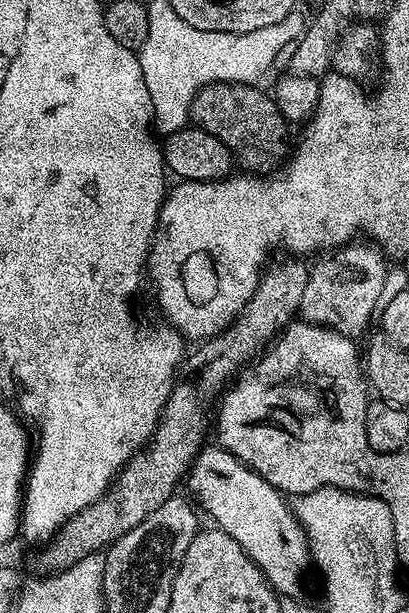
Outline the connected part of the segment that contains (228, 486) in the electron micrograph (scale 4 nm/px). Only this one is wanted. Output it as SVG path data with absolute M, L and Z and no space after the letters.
M212 446L206 447L196 456L191 465L189 475L185 480L186 487L191 487L196 492L194 503L200 509L204 508L215 519L214 527L220 532L229 534L245 550L247 557L263 571L264 578L282 597L298 597L303 588L303 575L307 567L312 567L311 541L307 538L307 532L303 523L295 517L295 509L289 503L288 497L275 488L265 478L261 478L254 470L247 467L243 461L227 452L224 448Z

